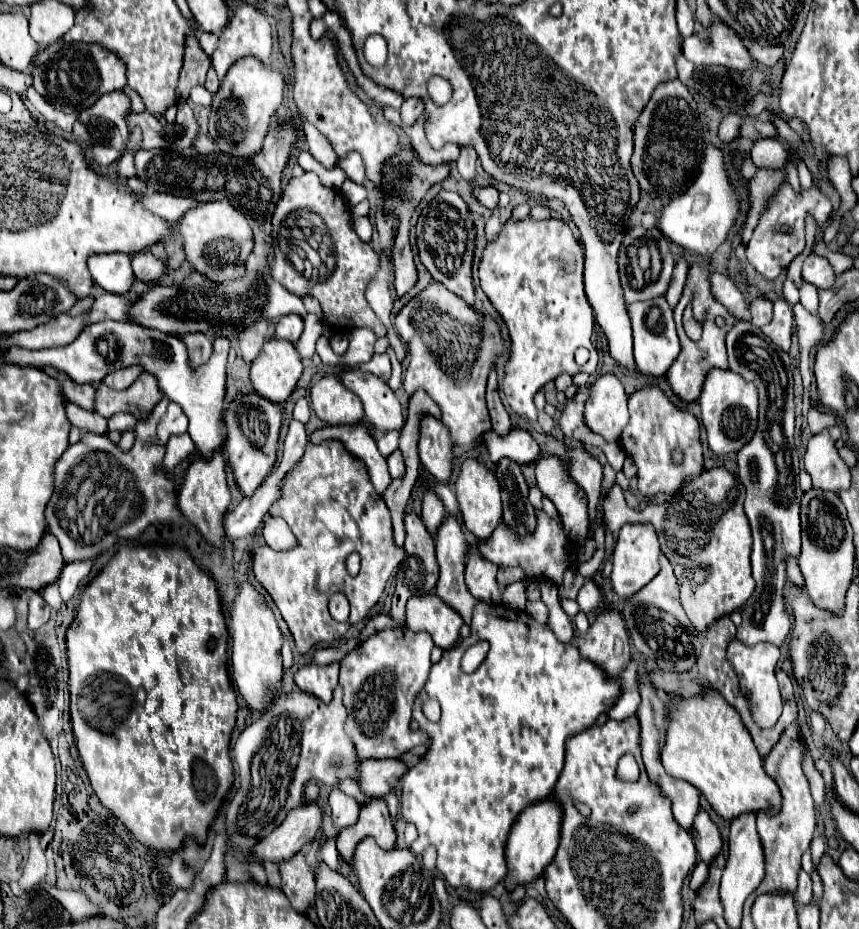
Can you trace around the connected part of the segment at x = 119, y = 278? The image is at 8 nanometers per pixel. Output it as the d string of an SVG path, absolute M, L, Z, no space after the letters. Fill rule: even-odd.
M95 254L89 258L89 270L95 284L111 294L127 294L135 280L129 254Z

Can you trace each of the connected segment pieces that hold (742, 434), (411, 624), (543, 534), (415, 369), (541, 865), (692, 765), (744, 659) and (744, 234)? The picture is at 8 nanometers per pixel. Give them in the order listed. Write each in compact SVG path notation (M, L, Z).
M711 370L705 378L699 404L703 412L703 426L707 430L709 448L715 454L739 452L755 434L757 414L759 414L757 388L755 384L743 380L739 374L731 370Z
M435 594L413 596L405 604L405 626L413 632L429 632L441 650L455 646L461 624L461 616Z
M539 510L537 512L537 528L531 536L519 538L501 522L487 540L479 542L477 548L483 558L487 558L489 562L493 562L497 566L521 566L521 568L525 568L529 578L535 578L535 580L547 578L555 584L561 584L563 574L569 568L569 564L565 562L565 542L567 542L567 536L563 532L561 520L551 518L543 510Z
M433 282L397 314L395 326L409 348L409 366L403 378L407 394L411 394L417 388L423 388L437 402L437 406L441 408L441 420L451 430L451 438L457 446L473 444L481 438L481 434L489 432L491 420L485 406L485 382L491 366L495 366L499 356L507 350L497 324L491 318L481 316L475 308L467 306L459 296L443 288L443 284Z
M553 798L541 800L533 806L525 808L519 814L517 822L511 828L507 844L505 844L505 860L507 860L507 868L509 868L509 872L505 876L505 888L509 892L517 886L527 886L535 878L539 878L543 874L543 870L547 868L547 864L553 860L557 844L559 844L561 818L563 818L563 810Z
M717 690L703 692L691 700L669 700L673 712L667 720L667 742L661 750L665 770L685 782L691 782L707 798L711 808L725 820L733 820L747 812L777 812L781 808L781 792L767 776L763 758L759 756L739 712L719 696Z
M737 638L733 639L727 647L727 659L735 666L741 678L741 686L751 694L751 704L753 704L753 718L761 728L771 728L779 714L781 714L781 696L779 696L779 686L775 680L775 666L779 660L779 648L770 643L760 643L755 646L746 646Z
M759 168L755 172L753 178L749 178L747 182L747 190L749 190L749 210L747 210L747 218L743 222L743 230L741 230L741 240L743 244L749 242L753 228L759 222L763 204L767 198L773 196L773 192L777 190L777 186L785 180L785 170L765 170Z

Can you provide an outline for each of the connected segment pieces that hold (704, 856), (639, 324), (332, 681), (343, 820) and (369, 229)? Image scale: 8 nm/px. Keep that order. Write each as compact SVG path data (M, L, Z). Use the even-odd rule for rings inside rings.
M705 810L697 812L697 816L693 820L691 836L693 836L699 858L703 862L711 864L713 858L719 854L719 850L723 846L723 840L721 840L721 834L719 834L717 826L713 824L713 820L709 818L709 814Z
M665 296L653 298L653 300L643 300L643 302L633 302L629 304L629 318L633 324L633 354L635 354L635 364L637 370L643 374L651 374L651 376L665 376L665 372L669 370L671 362L677 358L679 354L679 336L675 330L675 322L673 322L673 310L669 308ZM651 308L659 308L661 310L661 318L659 318L659 330L649 330L645 326L645 316ZM665 326L665 328L663 328Z
M307 664L297 670L295 684L303 692L329 704L333 698L333 688L337 686L337 676L339 676L339 664L329 664L329 666Z
M333 788L329 792L329 806L331 806L333 824L339 826L339 828L353 826L359 818L359 804L355 802L355 798L347 796L339 788Z
M353 218L355 230L357 234L363 238L363 242L371 242L371 234L373 234L373 226L369 222L369 218Z

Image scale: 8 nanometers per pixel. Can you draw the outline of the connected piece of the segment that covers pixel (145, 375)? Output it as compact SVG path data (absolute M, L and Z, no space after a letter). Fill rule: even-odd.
M141 372L139 378L127 388L127 390L111 390L103 382L97 384L95 394L95 410L103 414L105 418L111 418L113 414L127 412L133 414L137 420L147 420L155 404L163 398L163 392L149 372Z

